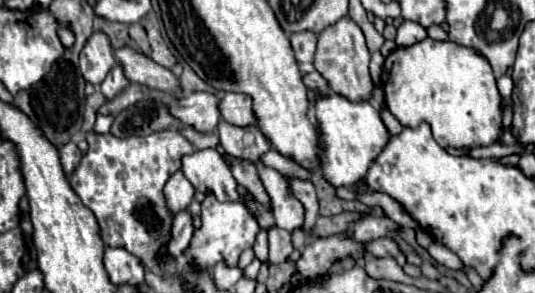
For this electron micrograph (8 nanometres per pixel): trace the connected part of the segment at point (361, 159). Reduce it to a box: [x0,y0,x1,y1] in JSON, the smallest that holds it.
[315,93,389,187]

